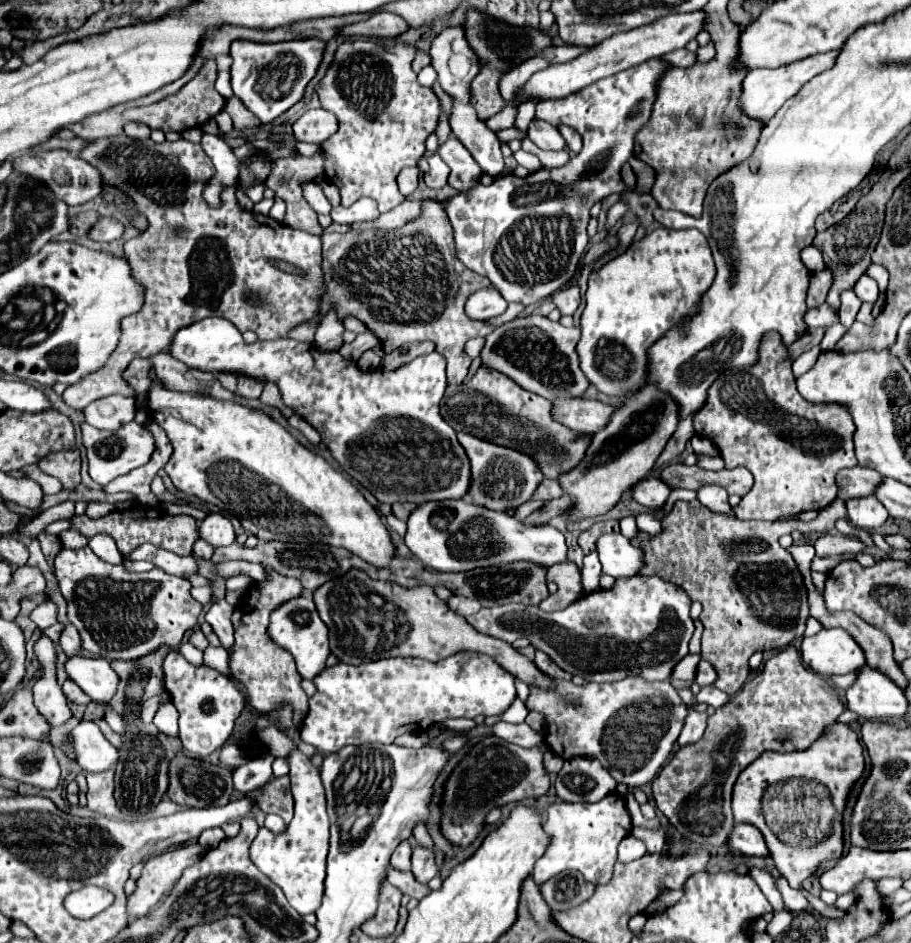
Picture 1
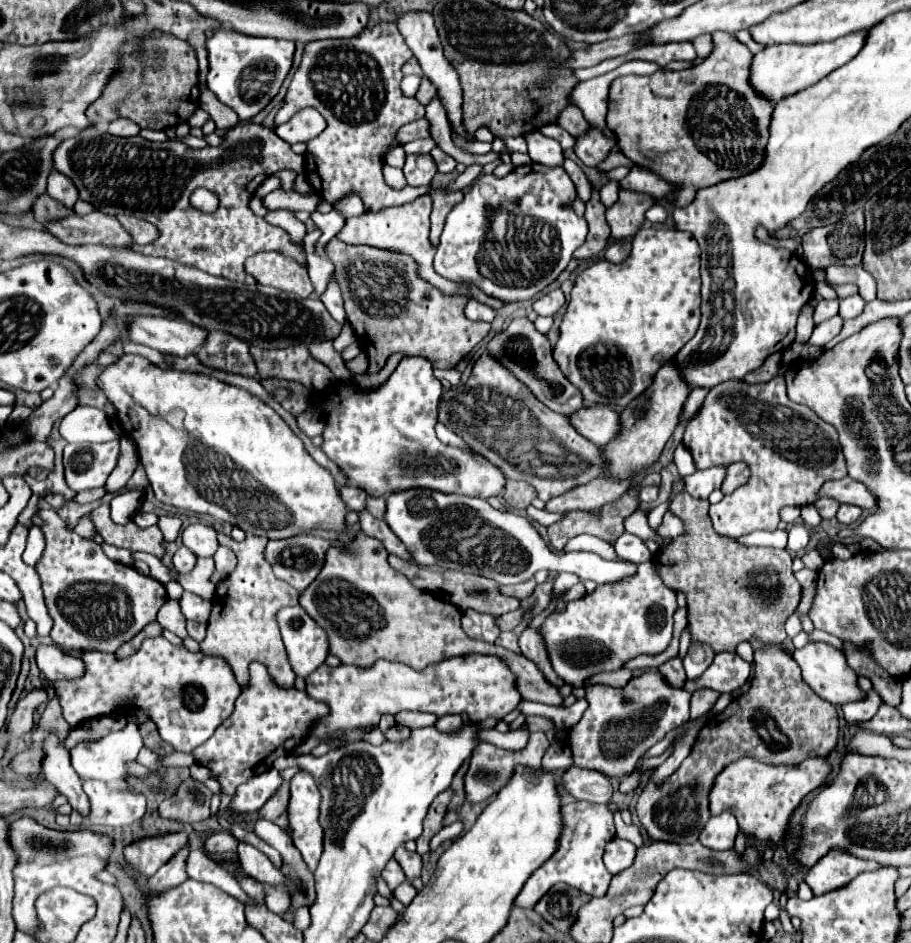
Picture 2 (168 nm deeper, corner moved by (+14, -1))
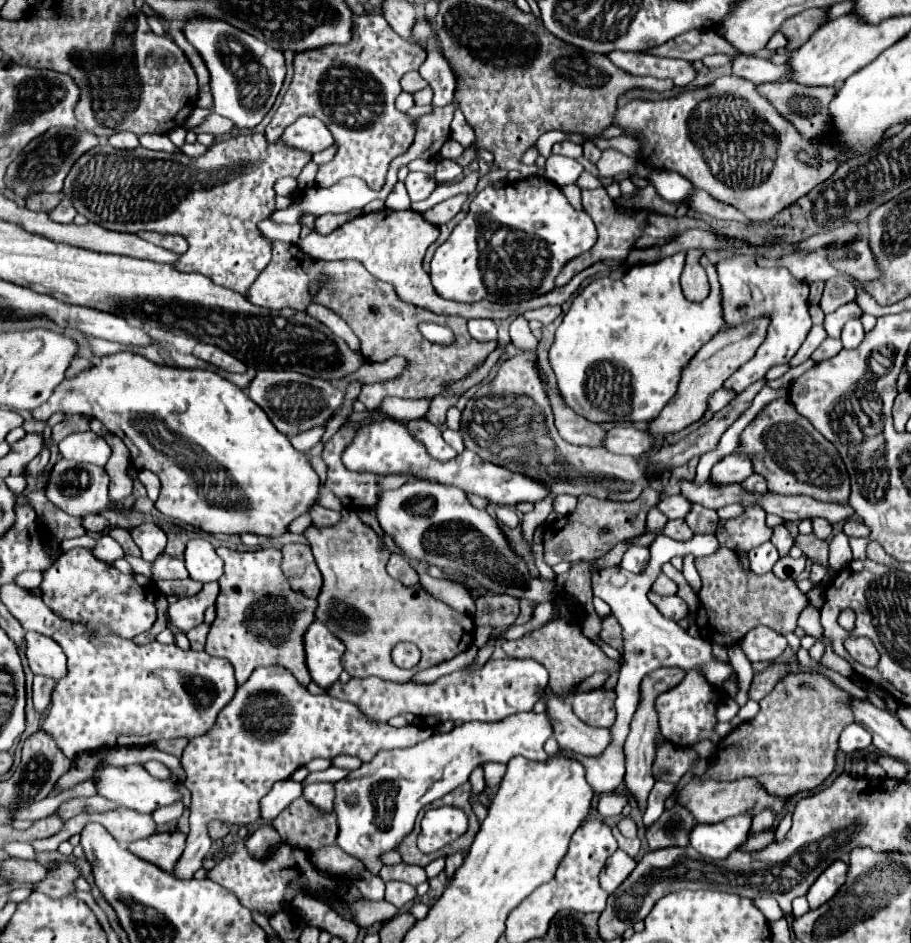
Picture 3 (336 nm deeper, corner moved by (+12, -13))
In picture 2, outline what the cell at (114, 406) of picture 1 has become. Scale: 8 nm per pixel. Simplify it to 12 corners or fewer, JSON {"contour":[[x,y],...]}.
{"contour":[[76,407],[60,423],[68,443],[120,439],[104,411]]}

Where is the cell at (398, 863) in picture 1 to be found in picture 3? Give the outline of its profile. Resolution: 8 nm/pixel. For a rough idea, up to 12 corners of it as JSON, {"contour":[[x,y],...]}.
{"contour":[[400,881],[386,883],[386,901],[402,909],[416,889]]}

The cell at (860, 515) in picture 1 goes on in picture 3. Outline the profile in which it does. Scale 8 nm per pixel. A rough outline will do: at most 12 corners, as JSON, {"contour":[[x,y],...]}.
{"contour":[[856,521],[844,523],[848,537],[866,535],[868,527]]}

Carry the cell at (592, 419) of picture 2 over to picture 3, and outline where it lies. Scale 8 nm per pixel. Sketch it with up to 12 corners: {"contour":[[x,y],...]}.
{"contour":[[634,427],[606,431],[602,447],[616,455],[640,457],[652,445]]}

